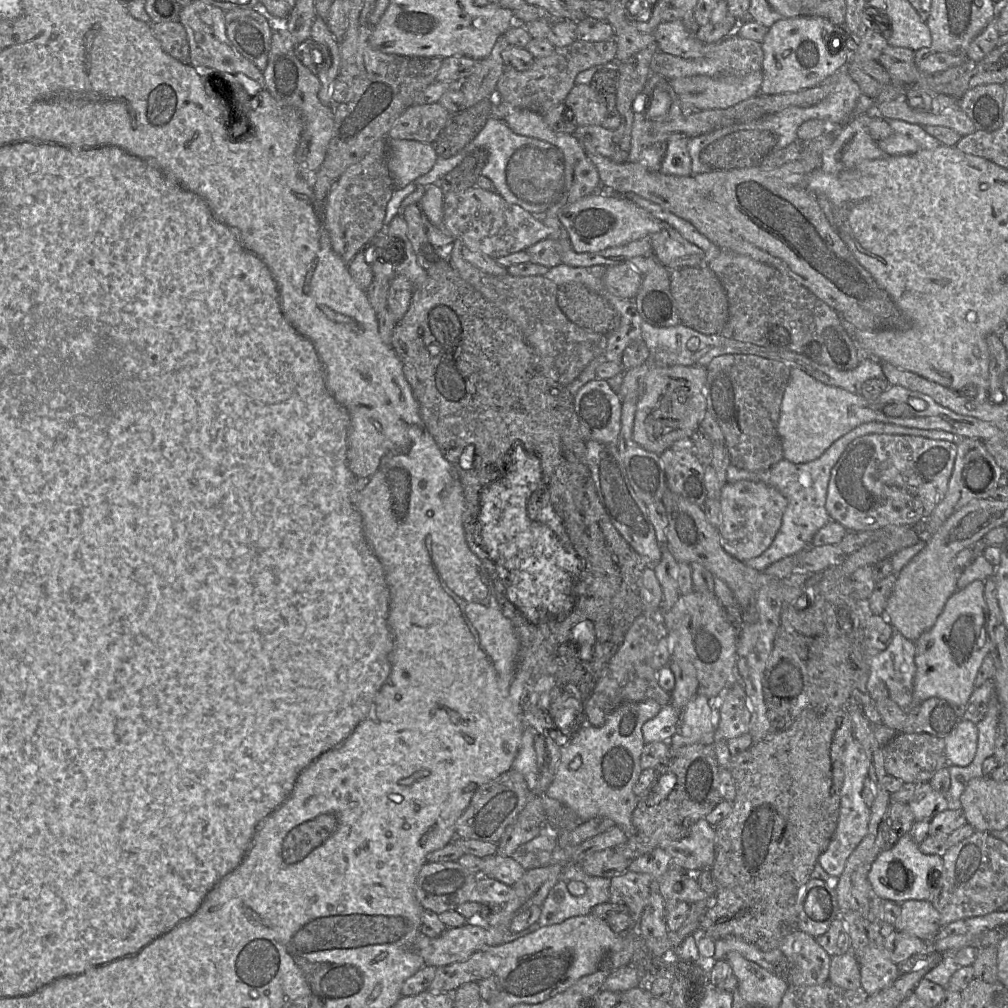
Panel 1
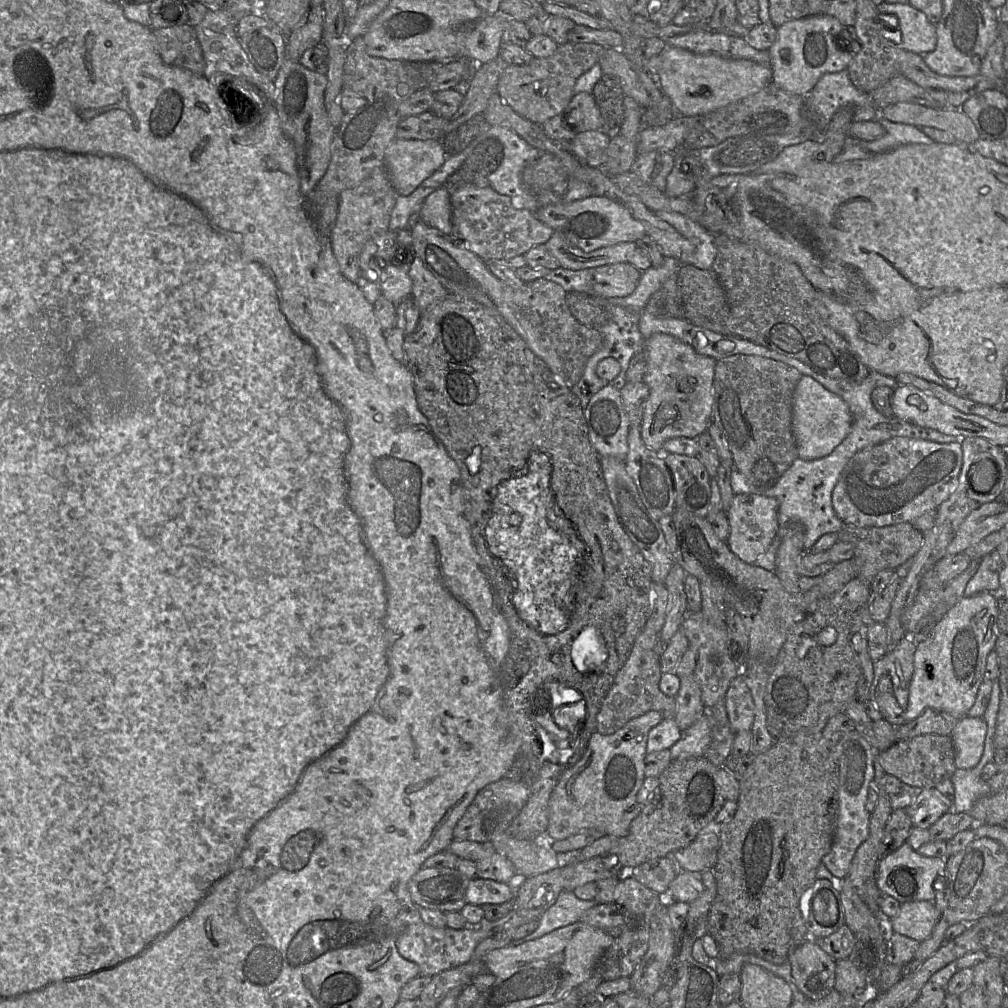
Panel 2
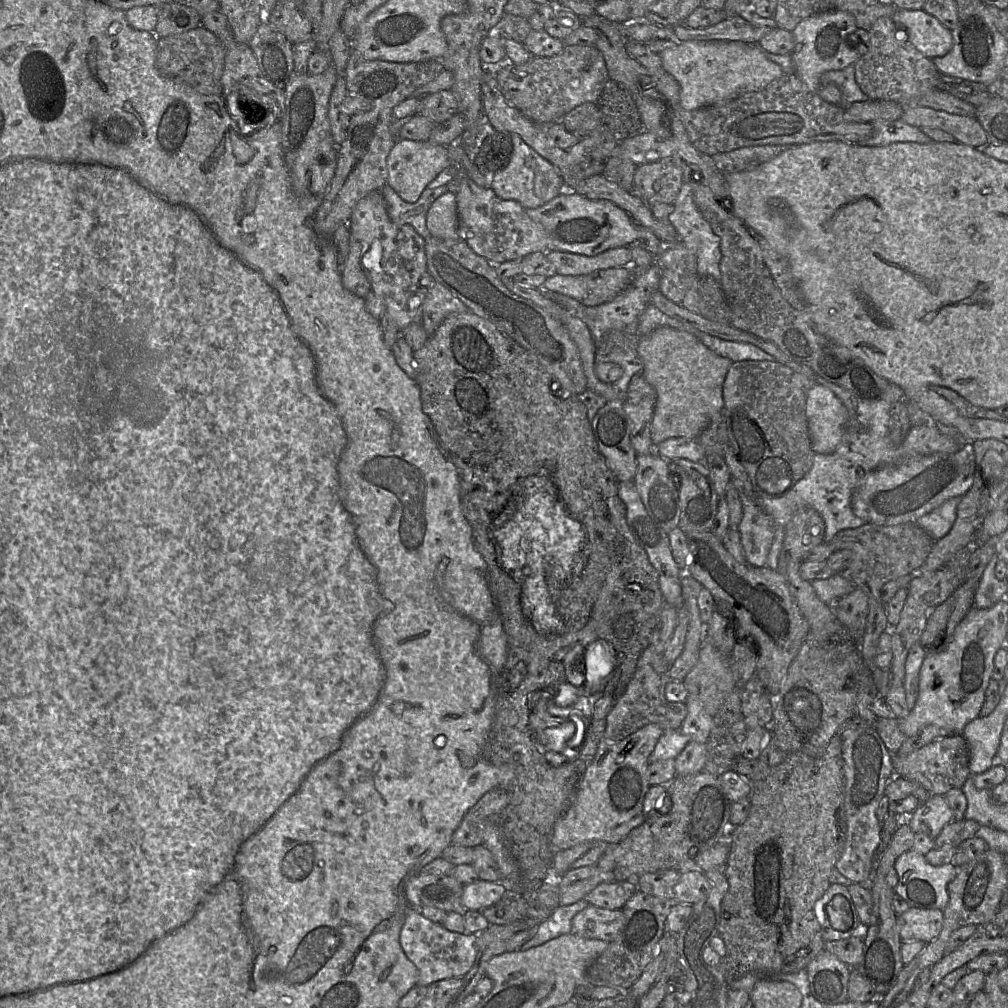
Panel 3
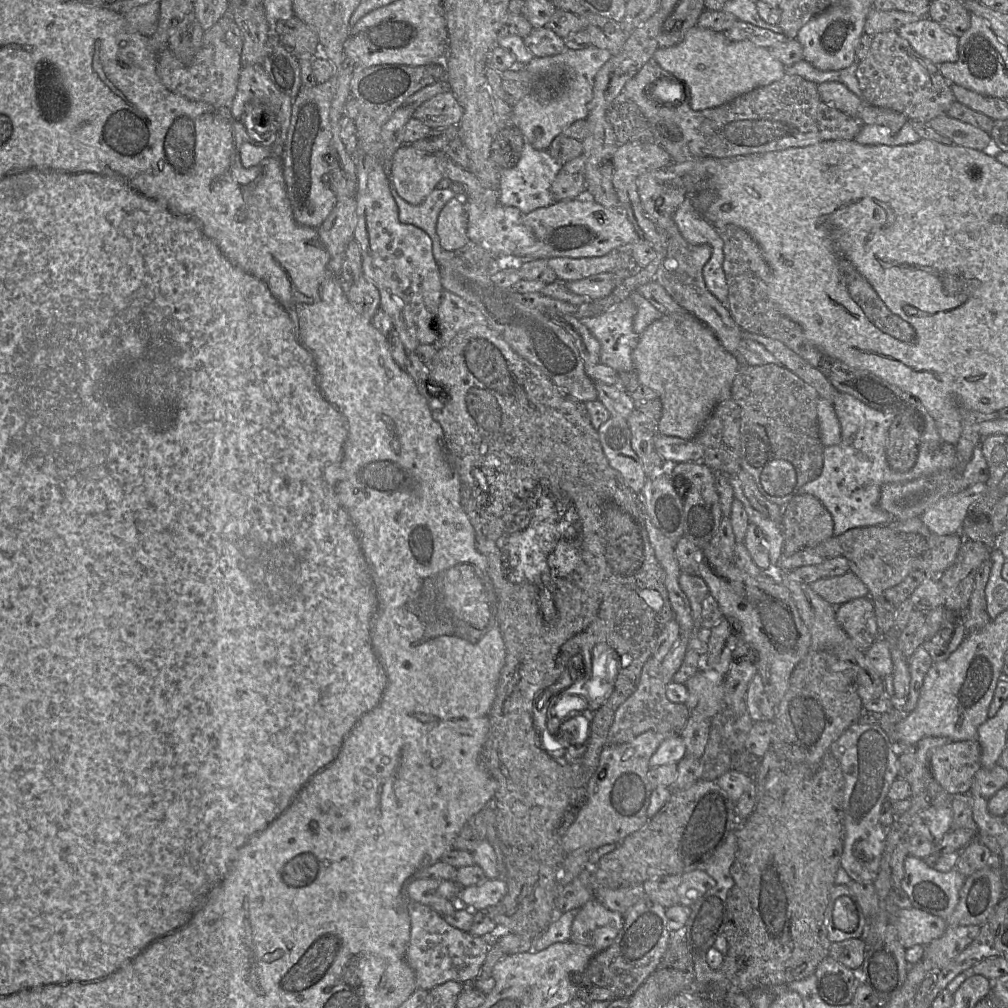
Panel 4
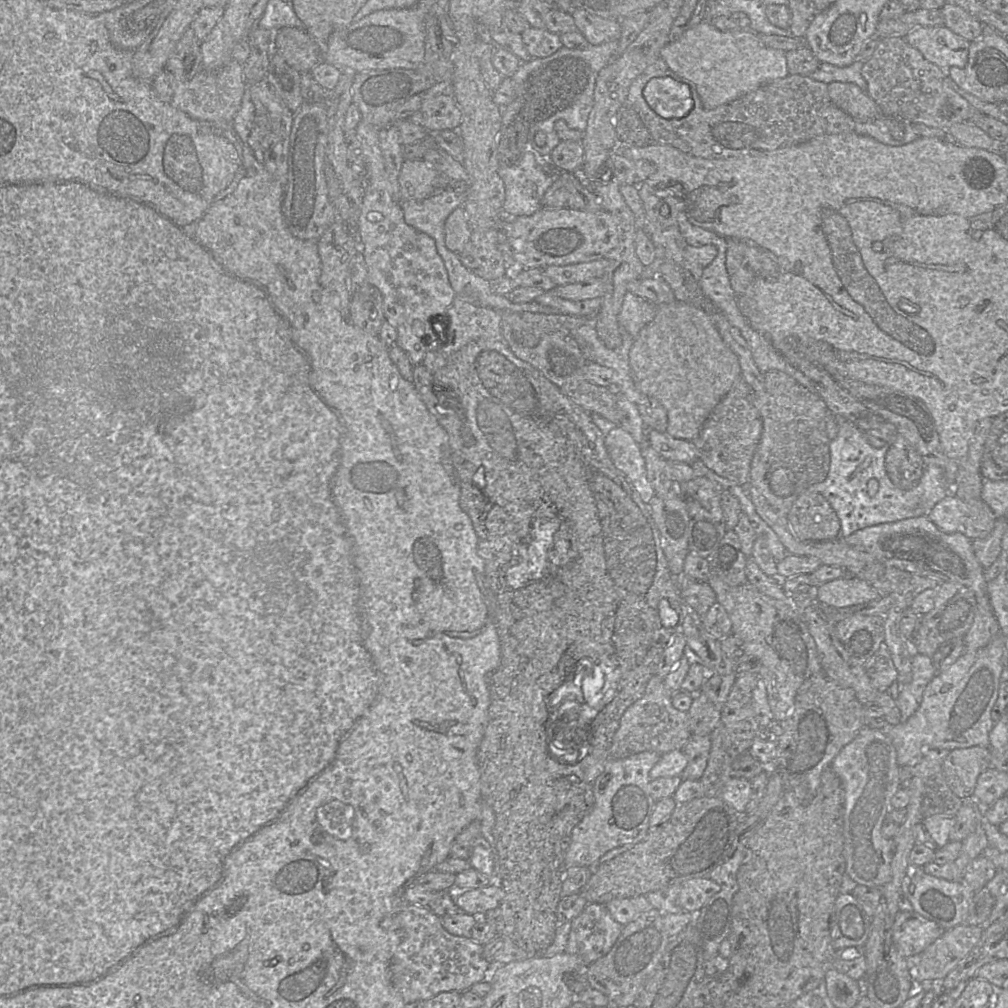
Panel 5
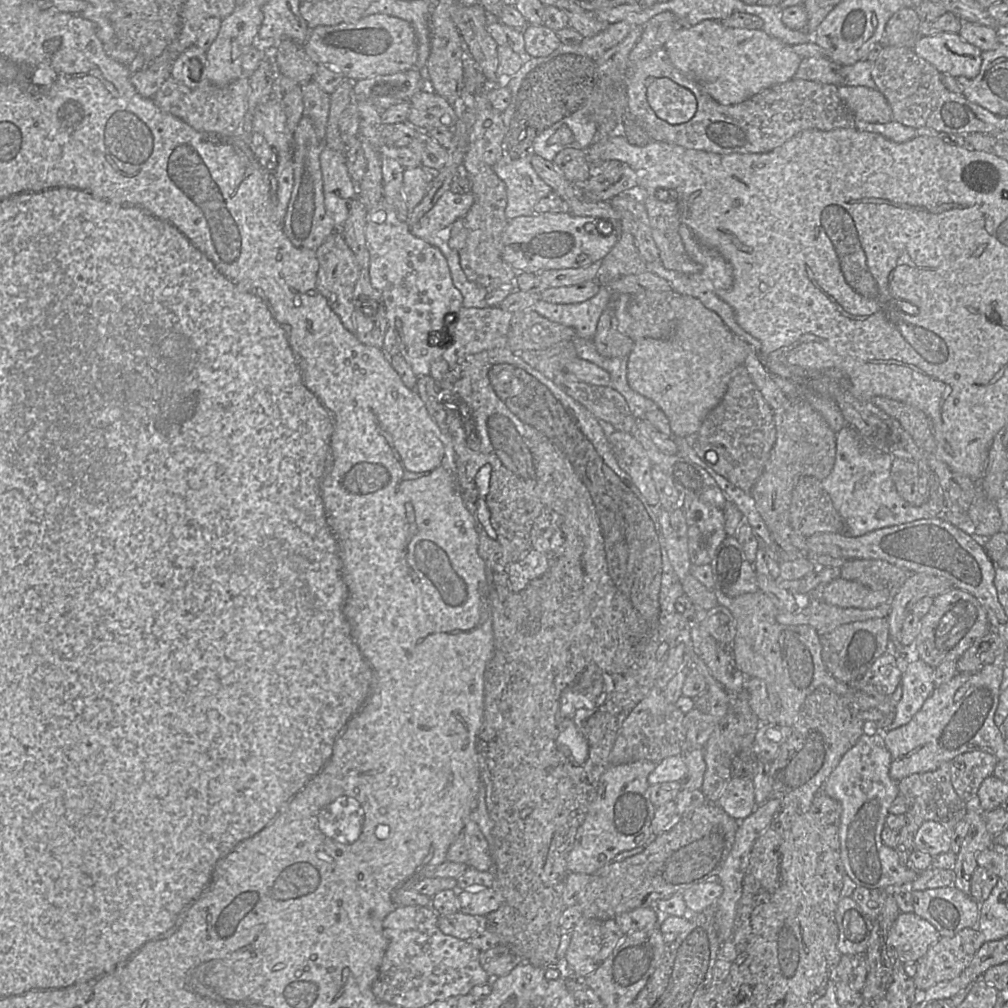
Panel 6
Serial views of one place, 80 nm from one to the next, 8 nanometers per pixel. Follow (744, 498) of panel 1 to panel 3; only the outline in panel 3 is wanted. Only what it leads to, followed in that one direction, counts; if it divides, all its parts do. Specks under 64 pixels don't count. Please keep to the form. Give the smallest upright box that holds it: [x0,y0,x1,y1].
[738,503,774,567]

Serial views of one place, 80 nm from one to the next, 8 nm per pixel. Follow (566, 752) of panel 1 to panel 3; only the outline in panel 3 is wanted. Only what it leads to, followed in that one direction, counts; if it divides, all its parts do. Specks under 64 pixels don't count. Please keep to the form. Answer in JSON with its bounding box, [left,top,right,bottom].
[550,724,664,850]

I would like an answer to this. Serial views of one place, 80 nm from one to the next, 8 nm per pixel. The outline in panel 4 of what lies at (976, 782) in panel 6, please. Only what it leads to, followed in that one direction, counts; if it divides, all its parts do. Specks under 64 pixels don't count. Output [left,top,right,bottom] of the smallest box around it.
[930,741,981,795]

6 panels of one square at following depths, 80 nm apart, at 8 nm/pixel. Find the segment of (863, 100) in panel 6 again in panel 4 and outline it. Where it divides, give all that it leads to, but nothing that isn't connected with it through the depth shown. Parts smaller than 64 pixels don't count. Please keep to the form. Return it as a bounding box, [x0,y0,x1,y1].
[818,82,866,118]

